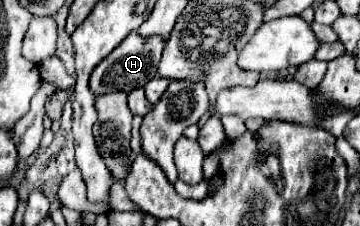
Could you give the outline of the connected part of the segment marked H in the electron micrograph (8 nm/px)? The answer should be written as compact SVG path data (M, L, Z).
M129 33L127 41L123 41L123 45L119 45L119 49L115 49L109 57L105 57L105 61L101 61L91 71L91 77L89 77L91 91L95 95L111 93L111 91L129 93L135 87L147 85L147 81L157 77L157 65L161 61L163 45L165 45L165 41L161 37L139 37L139 33Z

